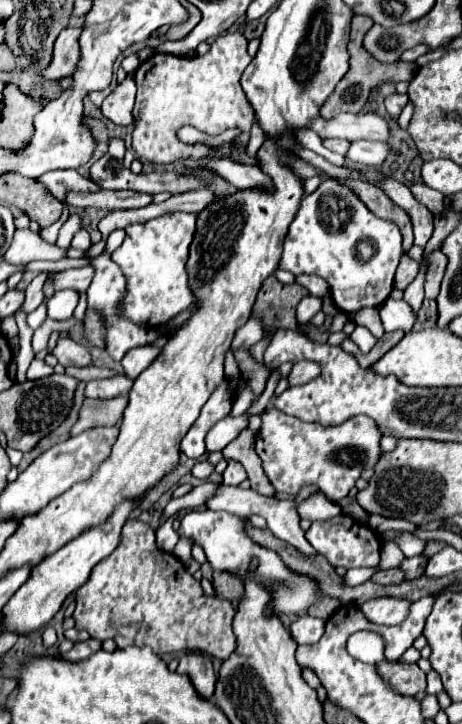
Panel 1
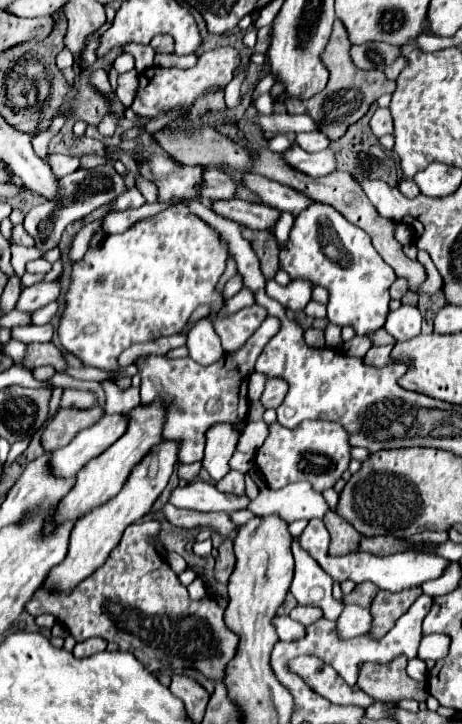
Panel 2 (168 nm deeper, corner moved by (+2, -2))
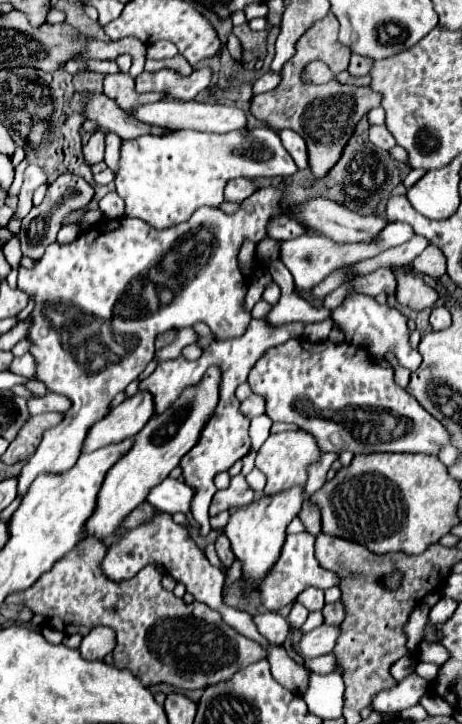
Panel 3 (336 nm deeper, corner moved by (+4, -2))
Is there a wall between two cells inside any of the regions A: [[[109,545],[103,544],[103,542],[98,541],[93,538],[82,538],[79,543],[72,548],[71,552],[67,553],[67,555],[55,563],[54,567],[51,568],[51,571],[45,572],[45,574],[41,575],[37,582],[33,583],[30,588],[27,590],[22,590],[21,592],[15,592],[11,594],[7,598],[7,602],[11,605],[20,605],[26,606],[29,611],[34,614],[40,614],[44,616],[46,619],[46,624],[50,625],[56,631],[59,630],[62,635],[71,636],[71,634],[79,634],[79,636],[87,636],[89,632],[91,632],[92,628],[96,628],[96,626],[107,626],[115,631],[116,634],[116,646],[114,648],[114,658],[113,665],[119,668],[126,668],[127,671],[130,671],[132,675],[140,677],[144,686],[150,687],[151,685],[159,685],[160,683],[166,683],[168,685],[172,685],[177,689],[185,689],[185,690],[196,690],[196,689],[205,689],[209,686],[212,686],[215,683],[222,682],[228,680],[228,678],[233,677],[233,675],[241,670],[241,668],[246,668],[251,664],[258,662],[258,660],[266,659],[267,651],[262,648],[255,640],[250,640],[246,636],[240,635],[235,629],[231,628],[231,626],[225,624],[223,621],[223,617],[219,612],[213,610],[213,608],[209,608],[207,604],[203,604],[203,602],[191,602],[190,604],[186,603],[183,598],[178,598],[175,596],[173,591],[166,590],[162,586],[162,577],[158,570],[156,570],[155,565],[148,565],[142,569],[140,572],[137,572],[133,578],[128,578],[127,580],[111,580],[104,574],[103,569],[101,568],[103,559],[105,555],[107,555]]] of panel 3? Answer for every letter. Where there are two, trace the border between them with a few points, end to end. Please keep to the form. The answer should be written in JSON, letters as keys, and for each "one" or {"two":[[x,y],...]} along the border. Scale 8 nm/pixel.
{"A":"one"}

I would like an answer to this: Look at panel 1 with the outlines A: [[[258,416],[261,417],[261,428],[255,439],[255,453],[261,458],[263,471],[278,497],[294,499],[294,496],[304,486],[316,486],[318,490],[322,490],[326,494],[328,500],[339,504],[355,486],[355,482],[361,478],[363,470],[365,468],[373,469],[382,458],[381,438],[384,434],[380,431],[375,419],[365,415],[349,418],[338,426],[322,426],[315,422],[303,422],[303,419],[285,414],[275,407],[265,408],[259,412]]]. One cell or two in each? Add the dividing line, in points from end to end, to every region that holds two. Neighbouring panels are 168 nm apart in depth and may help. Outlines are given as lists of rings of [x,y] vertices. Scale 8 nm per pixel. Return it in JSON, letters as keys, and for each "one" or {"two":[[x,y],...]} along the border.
{"A":"one"}

